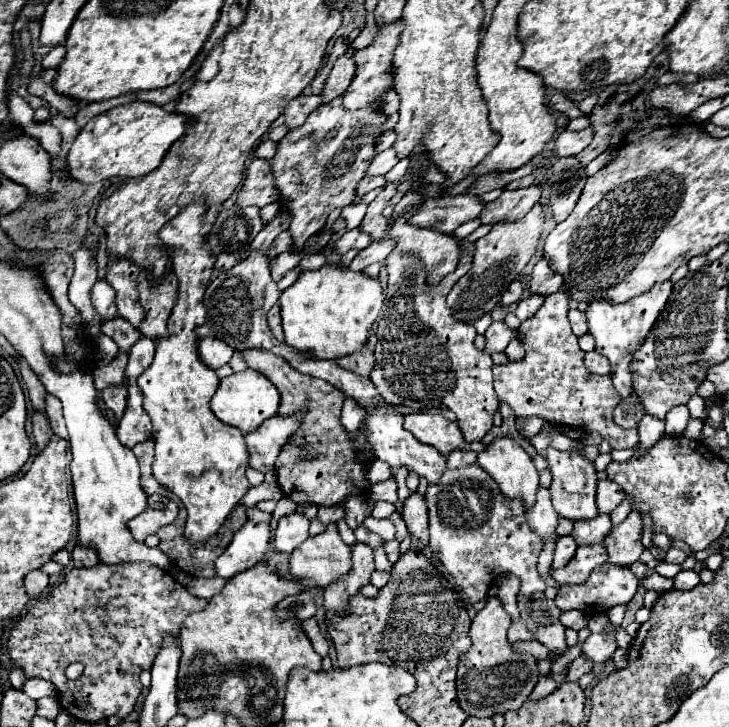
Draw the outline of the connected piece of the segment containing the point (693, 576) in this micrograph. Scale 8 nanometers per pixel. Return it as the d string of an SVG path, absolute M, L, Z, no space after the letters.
M681 570L675 578L673 578L673 588L675 590L681 590L681 592L687 592L687 590L693 590L697 584L699 584L699 574L695 570Z

